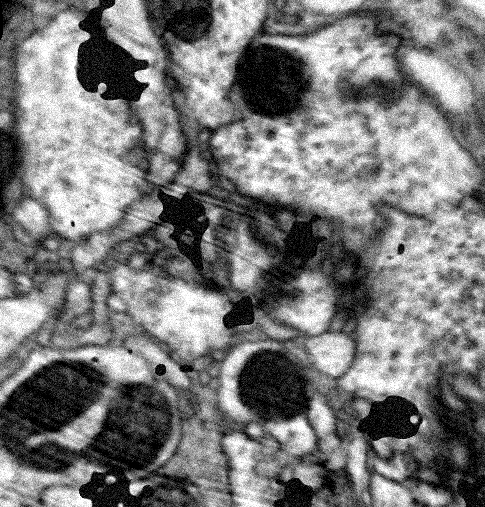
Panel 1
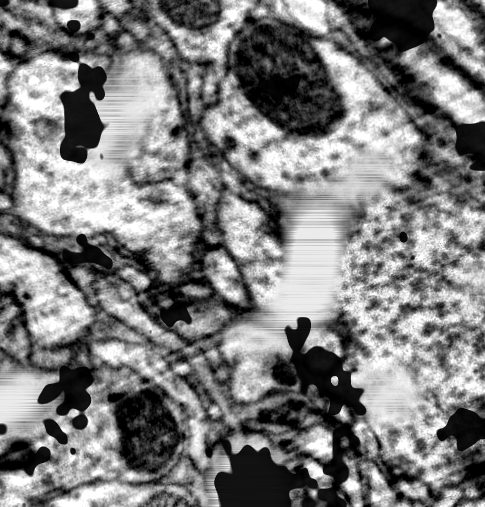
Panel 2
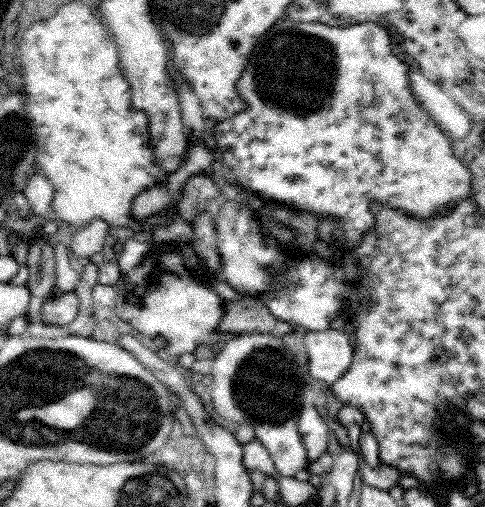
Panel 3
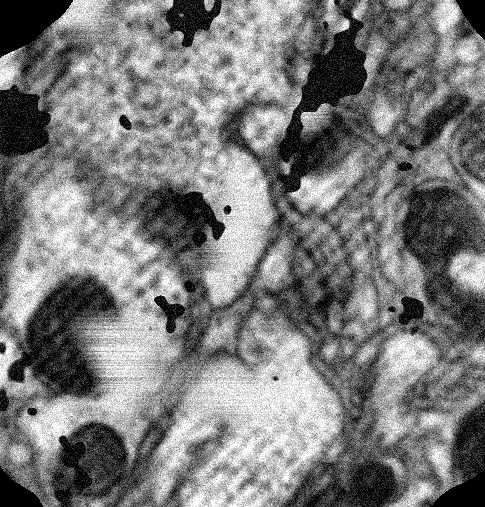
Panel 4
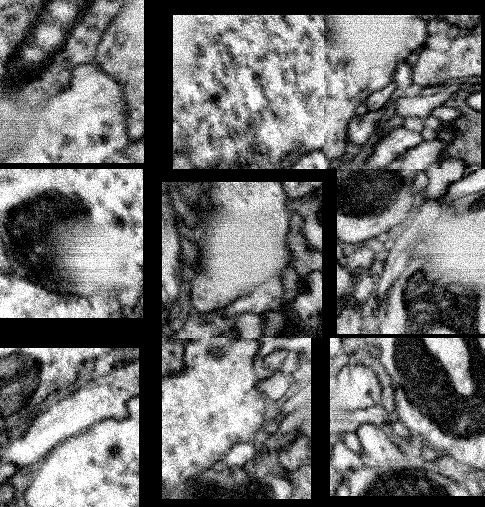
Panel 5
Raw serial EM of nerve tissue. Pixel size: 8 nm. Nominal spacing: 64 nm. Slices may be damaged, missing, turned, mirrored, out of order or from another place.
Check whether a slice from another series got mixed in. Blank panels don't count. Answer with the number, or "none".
none

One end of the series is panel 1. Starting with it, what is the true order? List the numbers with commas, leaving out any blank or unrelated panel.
1, 3, 5, 4, 2

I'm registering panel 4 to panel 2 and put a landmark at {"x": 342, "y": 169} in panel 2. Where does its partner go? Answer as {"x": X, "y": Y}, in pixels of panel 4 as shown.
{"x": 111, "y": 242}

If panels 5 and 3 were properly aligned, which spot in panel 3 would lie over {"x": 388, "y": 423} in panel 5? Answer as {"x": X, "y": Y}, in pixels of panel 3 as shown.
{"x": 15, "y": 326}

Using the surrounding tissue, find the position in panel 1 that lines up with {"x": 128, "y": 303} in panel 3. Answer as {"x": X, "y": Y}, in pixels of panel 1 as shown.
{"x": 142, "y": 307}

